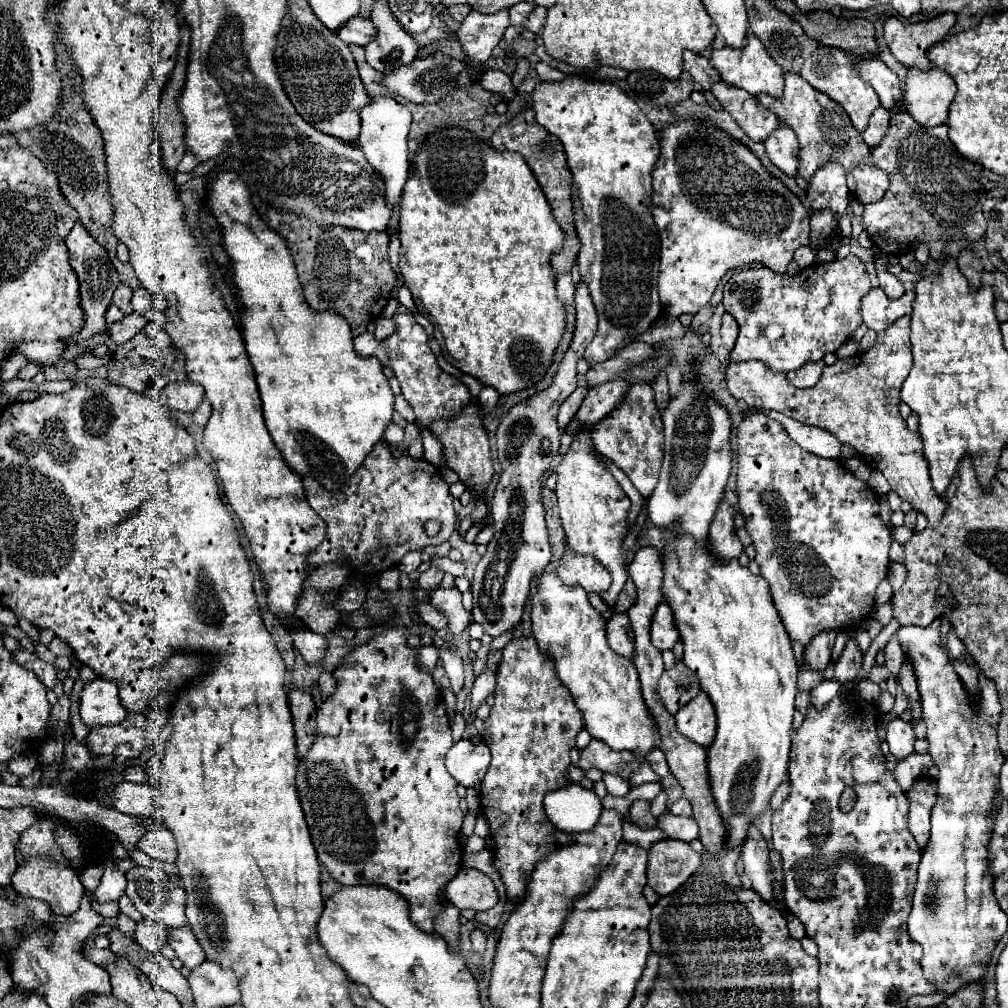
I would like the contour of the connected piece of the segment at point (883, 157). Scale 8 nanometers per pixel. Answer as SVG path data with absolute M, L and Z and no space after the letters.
M898 113L890 119L888 135L882 139L878 147L872 149L874 165L888 173L890 187L886 195L872 205L864 207L864 229L872 237L872 243L884 253L884 255L904 255L908 251L914 251L920 243L926 243L930 247L930 255L934 261L940 259L944 253L944 245L950 241L978 241L986 231L986 219L982 215L982 205L986 199L986 191L980 183L980 171L974 167L974 163L966 161L948 139L948 127L938 125L932 129L920 127L910 115Z

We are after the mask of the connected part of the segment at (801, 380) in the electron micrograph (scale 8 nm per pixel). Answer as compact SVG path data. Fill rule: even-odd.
M818 361L818 363L806 363L802 369L790 371L786 377L788 377L790 385L808 389L808 387L814 387L820 381L822 369L824 369L824 363L822 361Z

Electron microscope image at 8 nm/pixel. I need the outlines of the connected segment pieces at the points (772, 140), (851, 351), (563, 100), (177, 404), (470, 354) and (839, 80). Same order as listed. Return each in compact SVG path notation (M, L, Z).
M780 125L780 129L776 133L772 133L766 141L766 155L768 159L780 169L784 171L788 177L796 177L798 175L798 139L794 135L794 131L788 125Z
M850 339L850 341L844 343L834 355L836 355L838 359L848 359L848 357L852 357L852 355L856 355L856 353L858 353L858 341Z
M568 77L562 83L540 83L534 91L532 109L536 113L536 121L564 143L568 167L574 177L574 221L582 243L578 253L578 271L598 313L598 331L584 351L584 359L590 367L594 367L616 355L626 343L634 343L650 329L650 325L654 325L658 317L664 315L656 287L660 237L650 203L652 167L660 155L660 141L654 137L654 127L640 107L614 83L582 77Z
M180 381L180 383L168 383L158 395L158 401L170 409L184 411L184 413L194 413L196 407L204 401L204 391L200 385L190 383L190 381Z
M444 127L430 133L422 141L422 147L416 151L410 177L404 185L404 193L400 201L400 243L402 247L400 247L398 267L402 271L406 287L412 291L418 311L424 317L428 317L430 323L434 323L436 337L442 347L442 355L448 363L480 379L484 385L492 385L494 389L498 389L498 393L512 393L526 389L544 377L566 327L564 307L556 299L556 289L554 289L556 275L552 273L550 267L550 255L562 247L564 231L562 227L558 227L556 219L552 219L552 211L548 211L548 201L544 199L540 187L536 187L536 179L532 179L532 171L528 171L528 163L520 159L520 154L512 151L496 151L492 145L486 145L476 133L464 127Z
M818 47L814 53L812 53L812 69L810 67L804 67L800 71L802 79L808 81L816 91L828 95L830 99L834 99L838 105L844 107L844 111L850 115L852 119L852 125L862 133L866 127L868 127L868 119L872 115L874 109L878 109L882 103L880 103L880 97L876 95L876 91L864 83L856 71L852 69L852 57L846 55L844 51L840 49L834 49L834 47Z

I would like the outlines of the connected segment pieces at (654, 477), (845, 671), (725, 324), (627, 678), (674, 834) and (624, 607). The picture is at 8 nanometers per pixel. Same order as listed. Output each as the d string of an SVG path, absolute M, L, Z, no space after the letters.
M632 385L624 401L604 419L600 419L590 429L590 435L596 451L606 455L616 467L620 467L630 477L640 495L648 499L648 495L652 495L658 483L660 465L664 457L664 429L654 401L652 385Z
M850 639L846 643L846 649L842 651L840 659L834 665L836 681L838 683L854 683L854 681L858 681L860 669L862 669L862 651L858 649L856 641Z
M724 313L724 317L722 317L722 343L728 351L732 351L736 337L738 337L738 323L732 315Z
M542 571L538 575L538 591L532 597L532 633L542 651L548 651L554 657L558 679L568 687L572 693L576 707L584 715L586 731L594 737L604 741L610 749L628 749L636 759L644 759L650 751L654 751L660 743L658 723L654 715L648 711L644 697L640 695L640 681L638 671L632 661L616 655L608 647L606 639L606 619L590 605L588 593L582 587L568 587L560 581L556 573Z
M666 811L664 815L658 817L658 829L662 829L672 839L682 839L682 841L698 839L698 825L696 825L696 821L690 819L690 817L672 815L670 811Z
M628 579L628 583L626 583L624 589L622 589L622 593L618 595L618 601L616 601L616 605L614 605L614 611L616 611L616 613L626 613L626 611L632 607L634 601L636 601L636 587L634 587L632 579Z

